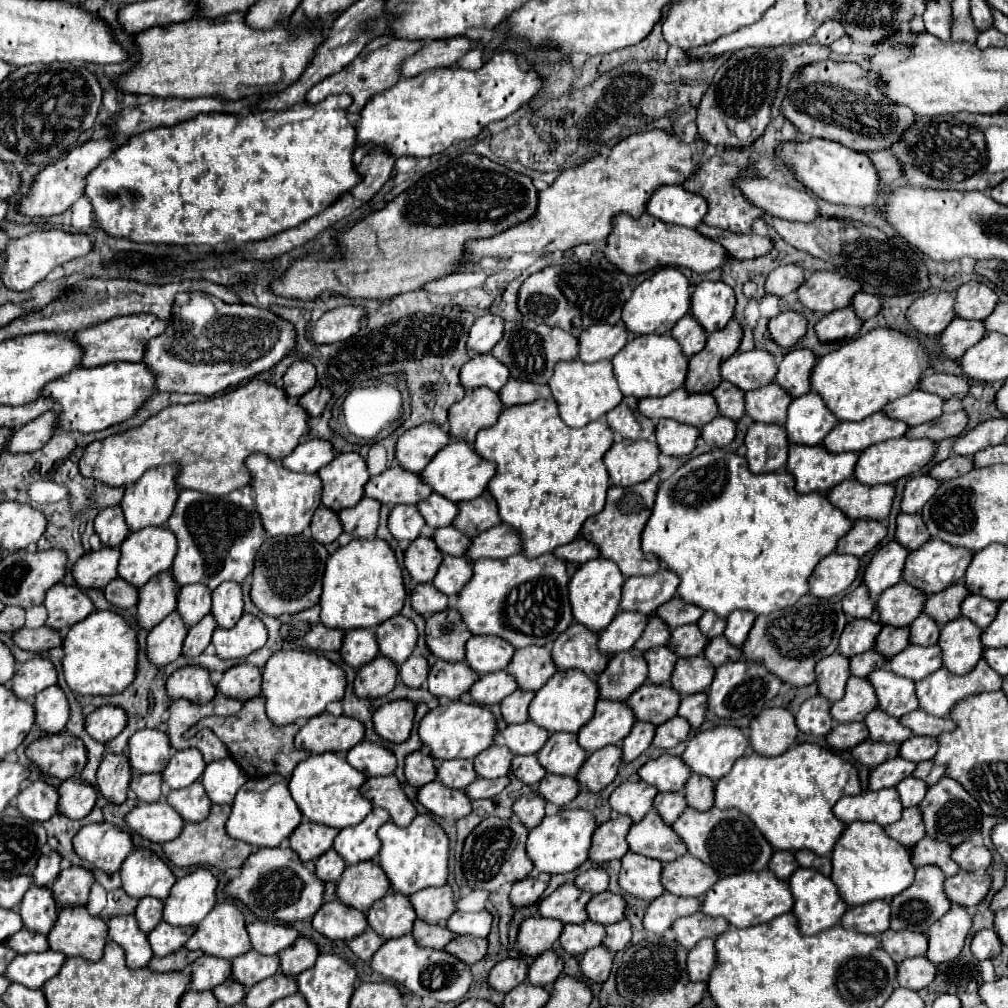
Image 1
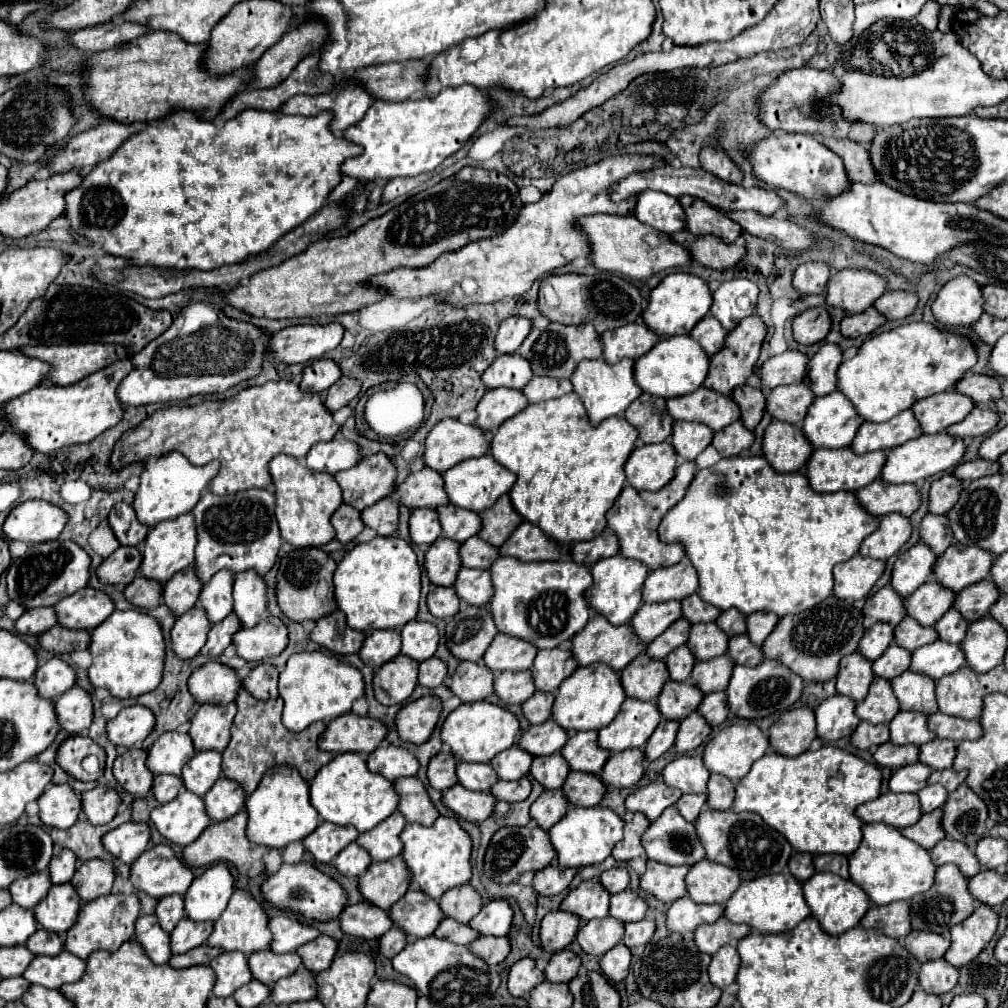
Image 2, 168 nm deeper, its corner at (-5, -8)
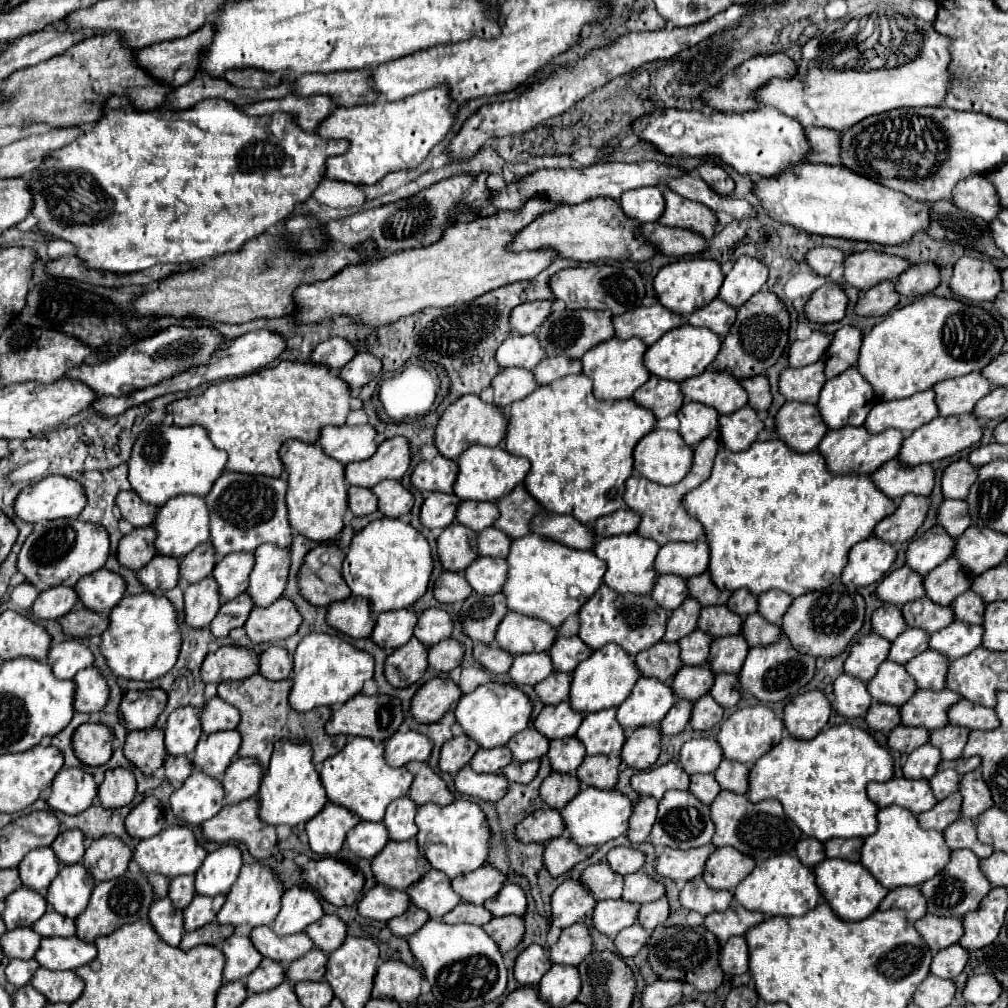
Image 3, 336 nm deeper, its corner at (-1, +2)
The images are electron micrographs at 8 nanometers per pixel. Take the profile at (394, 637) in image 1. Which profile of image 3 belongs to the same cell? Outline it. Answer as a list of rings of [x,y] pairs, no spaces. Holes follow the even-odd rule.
[[[430,607],[418,615],[418,623],[414,627],[414,637],[422,645],[432,647],[432,645],[440,643],[442,639],[450,637],[450,633],[452,633],[452,621],[444,609]]]

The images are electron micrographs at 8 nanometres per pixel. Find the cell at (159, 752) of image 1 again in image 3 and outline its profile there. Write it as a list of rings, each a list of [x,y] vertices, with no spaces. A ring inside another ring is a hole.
[[[182,707],[170,713],[164,727],[164,745],[168,755],[192,755],[202,737],[198,727],[198,711],[194,707]]]

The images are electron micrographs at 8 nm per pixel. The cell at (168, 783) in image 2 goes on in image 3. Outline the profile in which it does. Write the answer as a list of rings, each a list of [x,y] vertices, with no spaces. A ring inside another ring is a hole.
[[[166,755],[164,771],[166,771],[166,781],[170,781],[172,785],[182,785],[186,777],[192,773],[192,763],[188,757]]]

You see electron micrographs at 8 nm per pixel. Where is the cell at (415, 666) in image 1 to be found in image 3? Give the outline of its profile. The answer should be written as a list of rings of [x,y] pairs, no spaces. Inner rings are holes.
[[[444,639],[440,643],[436,643],[434,647],[428,649],[428,663],[430,667],[434,667],[436,671],[452,671],[454,667],[460,665],[464,655],[464,649],[458,641],[454,639]]]

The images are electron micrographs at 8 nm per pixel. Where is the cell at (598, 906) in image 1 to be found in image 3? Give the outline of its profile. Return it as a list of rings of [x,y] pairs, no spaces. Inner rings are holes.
[[[642,871],[624,877],[624,889],[622,889],[622,899],[624,901],[642,905],[642,903],[656,901],[662,895],[664,895],[664,885],[654,881],[648,875],[644,875]]]

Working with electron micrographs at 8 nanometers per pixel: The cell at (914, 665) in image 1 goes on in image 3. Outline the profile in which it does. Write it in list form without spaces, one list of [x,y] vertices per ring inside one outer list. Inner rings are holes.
[[[950,623],[948,627],[940,629],[938,633],[930,635],[928,649],[952,659],[964,657],[966,653],[974,651],[982,643],[982,627],[980,625],[966,625],[966,623]]]

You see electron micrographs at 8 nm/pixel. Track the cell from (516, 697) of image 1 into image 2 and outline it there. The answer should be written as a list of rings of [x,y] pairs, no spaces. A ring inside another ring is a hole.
[[[536,691],[536,693],[522,705],[526,719],[528,719],[532,725],[540,725],[540,723],[548,721],[548,719],[550,719],[552,701],[554,701],[554,693]]]

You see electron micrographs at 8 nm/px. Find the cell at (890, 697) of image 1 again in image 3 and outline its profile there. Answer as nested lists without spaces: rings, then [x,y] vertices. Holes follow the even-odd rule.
[[[924,651],[906,663],[908,675],[914,679],[918,689],[940,691],[946,687],[948,659],[936,651]]]

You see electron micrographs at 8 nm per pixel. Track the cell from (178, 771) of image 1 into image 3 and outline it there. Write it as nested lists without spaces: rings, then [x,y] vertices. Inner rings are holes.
[[[218,731],[214,735],[202,735],[200,743],[196,745],[196,751],[192,753],[192,767],[208,777],[222,777],[230,761],[236,757],[240,741],[242,739],[238,737],[238,731]]]

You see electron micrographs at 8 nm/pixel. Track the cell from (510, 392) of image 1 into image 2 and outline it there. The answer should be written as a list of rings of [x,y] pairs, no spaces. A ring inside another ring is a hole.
[[[532,377],[532,381],[522,391],[524,391],[524,395],[528,397],[530,403],[538,403],[538,401],[556,399],[556,397],[570,393],[572,383],[570,383],[570,379],[558,381],[554,377]]]

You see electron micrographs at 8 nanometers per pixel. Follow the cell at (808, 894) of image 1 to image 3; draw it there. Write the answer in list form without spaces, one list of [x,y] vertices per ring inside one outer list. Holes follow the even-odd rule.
[[[824,859],[814,867],[816,885],[820,889],[822,899],[832,907],[832,911],[844,921],[860,921],[876,911],[878,903],[884,899],[886,889],[878,885],[878,881],[866,871],[860,863],[850,863],[842,859]]]

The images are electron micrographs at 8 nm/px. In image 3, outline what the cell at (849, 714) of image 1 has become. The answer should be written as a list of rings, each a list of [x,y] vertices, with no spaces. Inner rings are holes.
[[[884,661],[878,667],[878,673],[866,683],[866,687],[874,701],[894,707],[900,707],[916,693],[914,681],[910,681],[906,675],[904,665],[898,665],[894,661]]]

